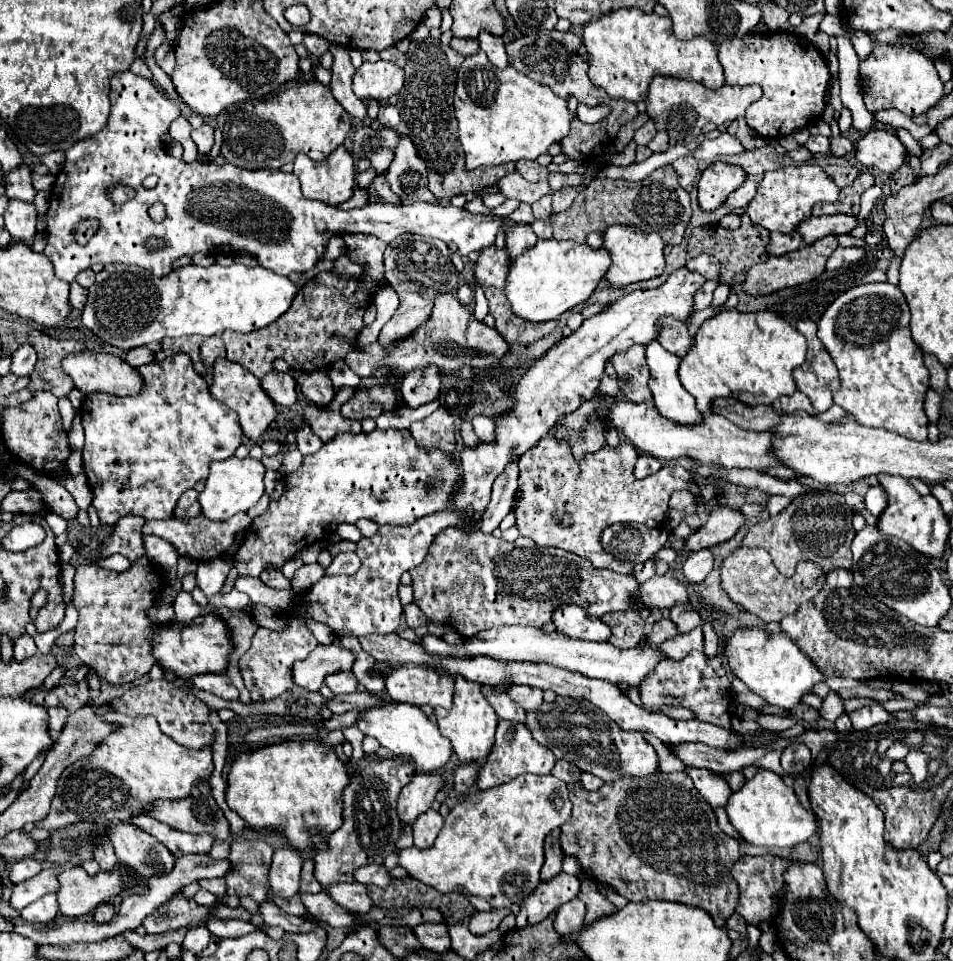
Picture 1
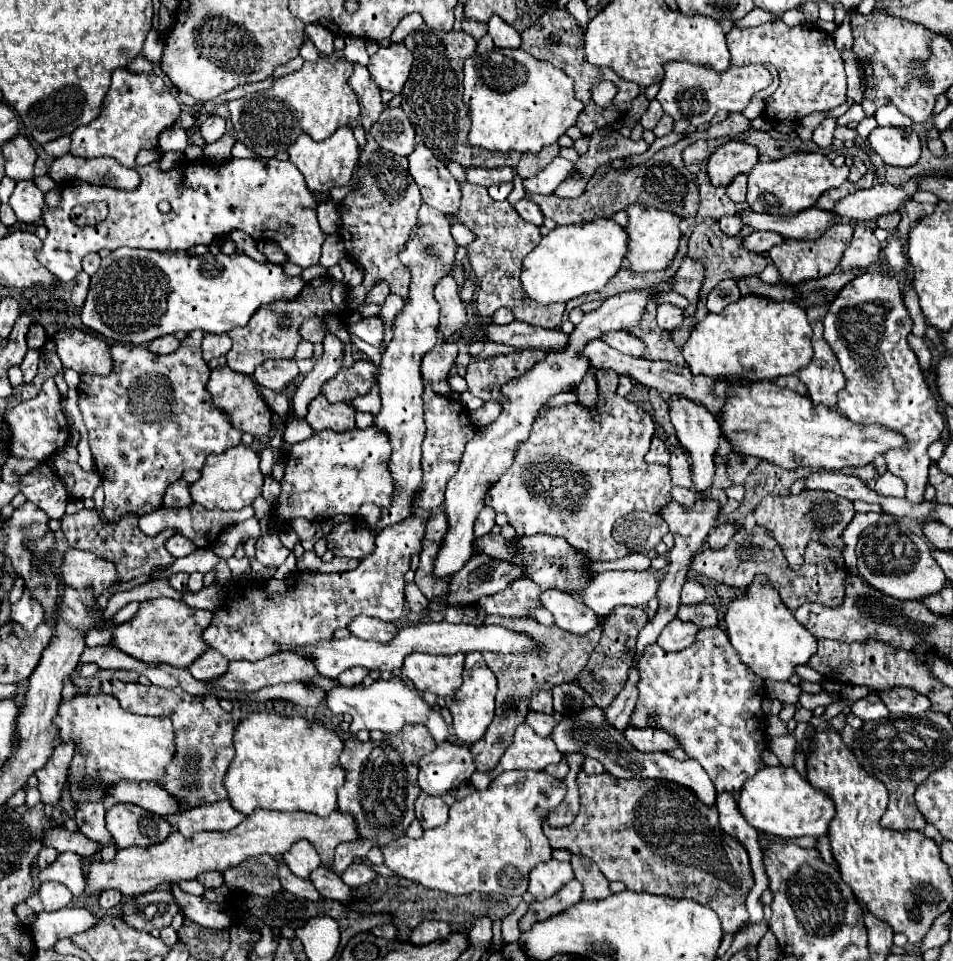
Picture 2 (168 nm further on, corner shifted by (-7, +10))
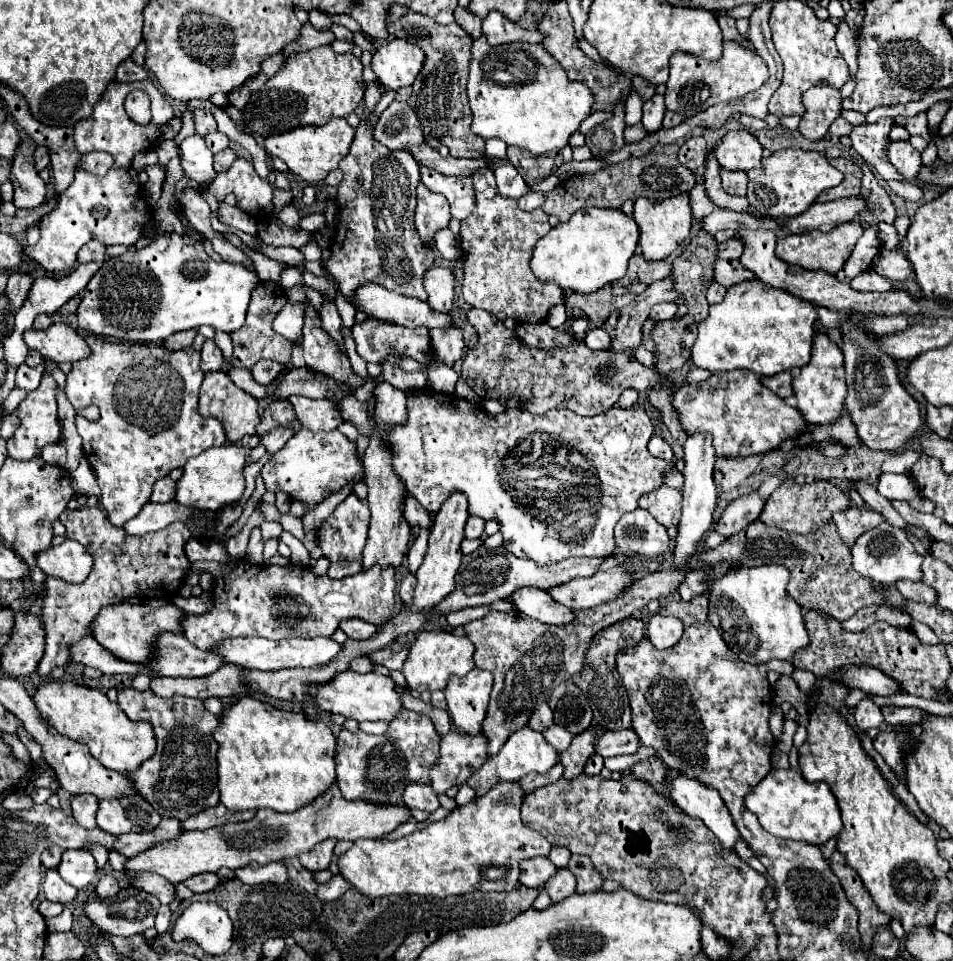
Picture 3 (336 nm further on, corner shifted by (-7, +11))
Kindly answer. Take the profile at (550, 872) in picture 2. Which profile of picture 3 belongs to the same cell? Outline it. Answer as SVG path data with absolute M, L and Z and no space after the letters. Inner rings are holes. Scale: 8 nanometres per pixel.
M528 858L520 864L520 884L528 888L542 888L558 868L548 858Z

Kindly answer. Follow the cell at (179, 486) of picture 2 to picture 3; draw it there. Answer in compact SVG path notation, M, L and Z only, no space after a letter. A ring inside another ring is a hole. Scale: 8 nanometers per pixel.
M166 476L154 484L154 492L152 492L150 500L152 502L172 502L174 500L174 488L176 488L176 482Z

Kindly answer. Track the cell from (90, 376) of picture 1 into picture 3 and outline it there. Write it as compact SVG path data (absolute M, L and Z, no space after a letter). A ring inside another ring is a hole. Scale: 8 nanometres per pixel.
M54 322L46 330L28 330L24 334L24 342L28 348L38 350L44 358L60 362L78 362L90 356L90 346L86 344L84 336L80 336L74 328L64 322Z

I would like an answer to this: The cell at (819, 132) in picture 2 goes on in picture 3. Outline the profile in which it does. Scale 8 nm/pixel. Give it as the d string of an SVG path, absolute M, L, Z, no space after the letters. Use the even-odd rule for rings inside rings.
M826 84L814 86L804 92L804 104L806 114L800 122L800 132L808 140L822 140L828 134L830 124L840 116L842 112L842 98L836 88L830 88Z

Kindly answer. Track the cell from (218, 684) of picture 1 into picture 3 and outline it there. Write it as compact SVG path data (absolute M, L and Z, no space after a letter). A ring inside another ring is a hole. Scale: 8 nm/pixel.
M166 632L158 638L158 648L148 666L152 666L160 676L198 678L210 676L222 668L222 660L218 660L214 652L194 648L194 644L190 644L182 634Z

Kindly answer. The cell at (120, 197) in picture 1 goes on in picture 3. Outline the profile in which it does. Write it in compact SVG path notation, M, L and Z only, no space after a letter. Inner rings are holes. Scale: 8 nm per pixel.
M88 152L80 158L76 168L84 170L88 174L94 174L94 176L106 176L108 170L112 168L112 164L114 164L114 160L108 152Z

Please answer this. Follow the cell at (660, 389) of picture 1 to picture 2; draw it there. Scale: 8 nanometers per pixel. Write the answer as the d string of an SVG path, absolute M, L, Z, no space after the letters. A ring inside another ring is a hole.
M672 395L670 397L670 417L672 417L672 425L676 429L676 437L678 441L684 445L684 449L688 451L690 459L692 459L692 467L690 467L690 473L692 473L692 485L694 485L694 491L698 495L706 495L712 481L714 481L714 471L716 471L716 465L714 465L714 455L716 455L716 449L718 449L718 441L720 441L720 429L718 429L718 419L714 413L710 413L706 407L686 399L686 397L678 397L678 395Z

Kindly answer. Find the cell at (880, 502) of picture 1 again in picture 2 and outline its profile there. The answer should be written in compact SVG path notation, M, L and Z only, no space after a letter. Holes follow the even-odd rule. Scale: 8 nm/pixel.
M886 471L884 475L878 477L878 481L874 485L874 491L878 491L880 495L886 495L886 497L904 497L906 483L900 477Z

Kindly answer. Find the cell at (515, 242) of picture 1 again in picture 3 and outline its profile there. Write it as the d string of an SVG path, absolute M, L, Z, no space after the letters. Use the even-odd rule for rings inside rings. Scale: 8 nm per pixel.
M530 192L530 194L526 194L526 196L522 196L522 198L518 200L518 206L520 206L522 210L528 210L528 212L540 208L542 204L544 204L544 194L542 194L542 192Z

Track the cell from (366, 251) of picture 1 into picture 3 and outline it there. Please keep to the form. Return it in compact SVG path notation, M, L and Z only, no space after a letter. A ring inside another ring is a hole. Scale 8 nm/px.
M366 82L364 118L356 128L350 154L342 160L344 178L338 186L338 220L334 224L332 254L324 268L340 282L344 298L352 298L360 284L380 284L402 296L426 300L424 274L434 264L430 248L422 248L422 240L414 230L416 186L420 184L418 162L406 150L390 150L374 140L370 116L380 100L380 82Z

